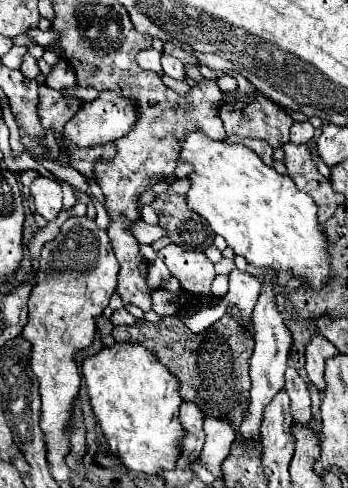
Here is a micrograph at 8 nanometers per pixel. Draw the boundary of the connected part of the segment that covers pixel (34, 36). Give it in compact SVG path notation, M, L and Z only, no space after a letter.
M32 28L32 30L28 30L28 38L34 40L36 44L48 48L52 42L56 42L58 34L54 34L54 32L42 32L40 28Z

